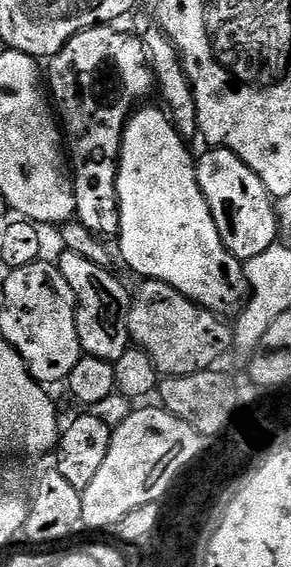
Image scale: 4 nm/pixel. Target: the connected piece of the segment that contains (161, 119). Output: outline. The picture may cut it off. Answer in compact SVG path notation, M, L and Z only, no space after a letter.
M146 107L135 108L134 112L130 114L130 119L126 122L126 129L122 133L122 149L118 153L118 214L120 215L120 227L118 228L118 236L116 238L118 249L122 252L122 257L126 260L127 267L132 272L139 273L139 278L168 283L168 287L180 291L180 295L184 295L189 301L203 305L205 309L209 309L212 313L227 315L226 313L232 312L234 308L237 310L243 304L244 298L248 293L243 262L230 254L220 239L220 231L216 227L216 219L212 219L212 211L204 199L204 191L200 191L195 154L192 155L186 150L187 142L178 134L174 124L170 122L169 116L161 108L158 108L159 110L142 108Z

